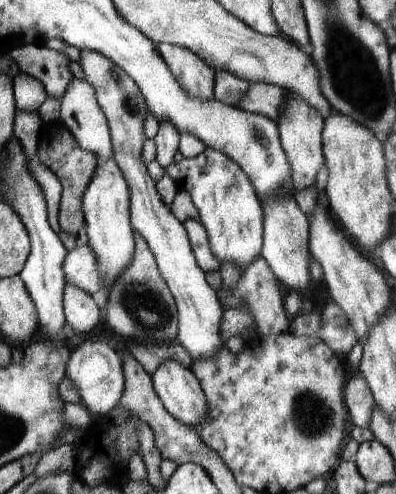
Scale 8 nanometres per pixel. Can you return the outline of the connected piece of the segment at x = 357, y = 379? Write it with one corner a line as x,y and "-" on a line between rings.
360,373
347,376
344,398
350,422
359,427
366,427
376,403
367,382

